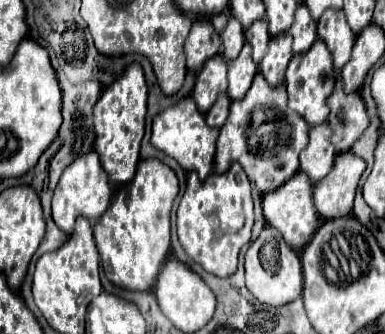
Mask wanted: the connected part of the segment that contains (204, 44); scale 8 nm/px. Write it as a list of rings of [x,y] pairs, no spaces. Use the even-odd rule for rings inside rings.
[[[197,20],[187,36],[185,42],[185,54],[187,54],[187,68],[189,70],[201,70],[203,62],[207,58],[213,58],[221,50],[221,38],[215,32],[213,24],[209,20]]]

